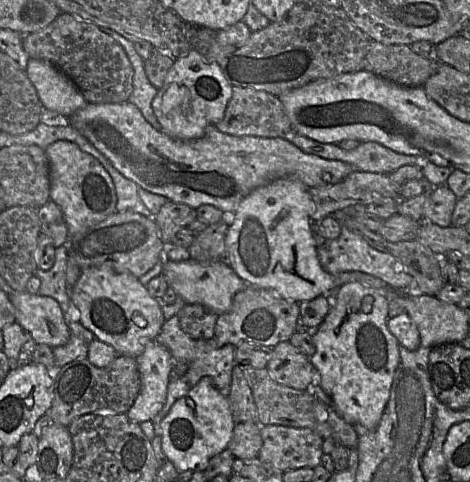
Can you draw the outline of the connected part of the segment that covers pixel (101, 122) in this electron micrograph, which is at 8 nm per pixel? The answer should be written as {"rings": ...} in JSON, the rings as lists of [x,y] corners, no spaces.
{"rings":[[[129,101],[87,102],[65,121],[85,136],[126,178],[150,193],[194,209],[209,204],[225,213],[235,213],[240,202],[253,190],[274,180],[294,177],[308,188],[322,187],[338,183],[358,170],[339,160],[306,153],[285,138],[228,135],[214,125],[208,126],[200,138],[175,139],[156,130]]]}

